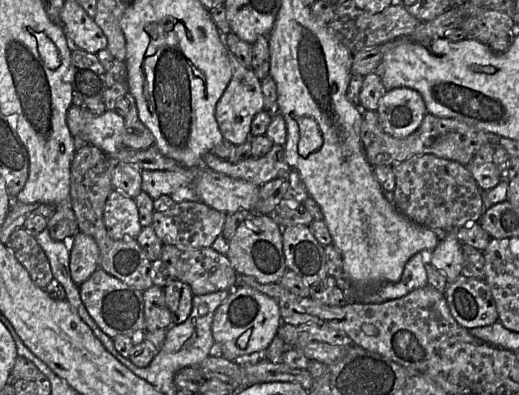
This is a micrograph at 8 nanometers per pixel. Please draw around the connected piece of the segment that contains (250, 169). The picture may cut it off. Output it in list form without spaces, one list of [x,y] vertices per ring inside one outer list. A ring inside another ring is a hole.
[[[273,144],[271,150],[263,157],[250,157],[237,163],[222,160],[213,153],[208,153],[203,159],[203,166],[256,186],[284,176],[291,169],[285,161],[284,145],[279,144]]]

